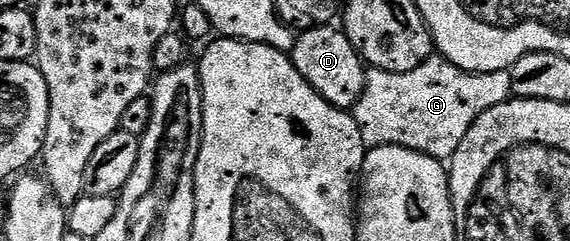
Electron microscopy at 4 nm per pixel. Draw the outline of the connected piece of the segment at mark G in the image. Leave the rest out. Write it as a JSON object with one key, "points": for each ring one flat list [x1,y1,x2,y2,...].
{"points":[[434,57,419,65,419,69,411,69,411,73,370,70,365,76,365,91,351,114,359,125,359,133,366,148,399,145,430,155,433,159,448,161,452,159,455,149,459,149,463,137,467,137,467,129,475,125,478,117,495,105,503,105,512,95,509,71,474,75,472,71,451,65,446,59]]}

